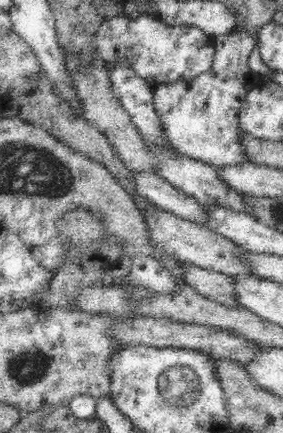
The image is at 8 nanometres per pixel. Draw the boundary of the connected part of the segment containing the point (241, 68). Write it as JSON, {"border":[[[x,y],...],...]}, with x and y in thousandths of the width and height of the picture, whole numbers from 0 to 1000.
{"border":[[[816,72],[760,83],[763,136],[739,164],[668,187],[544,201],[541,242],[615,349],[763,388],[887,374],[845,319],[845,261],[869,219],[901,196],[873,148],[901,106],[901,88],[876,76]]]}

